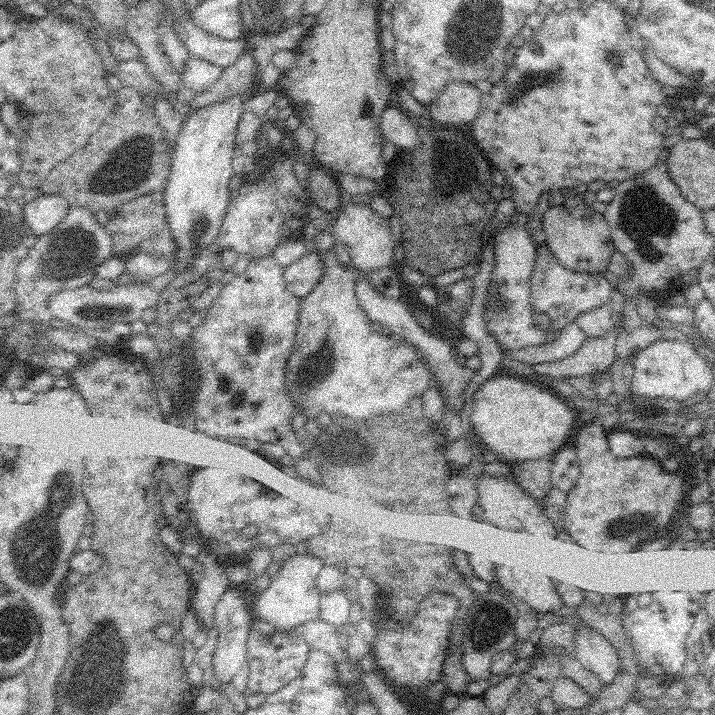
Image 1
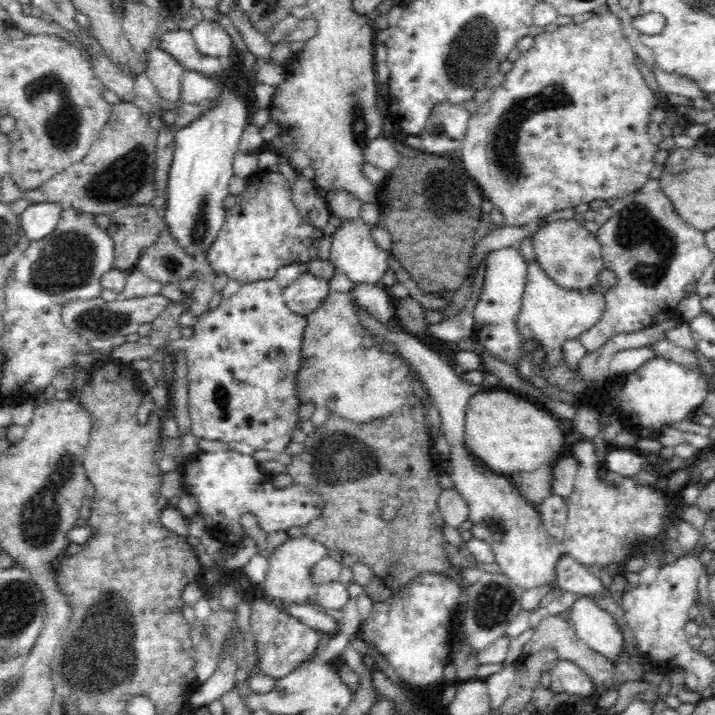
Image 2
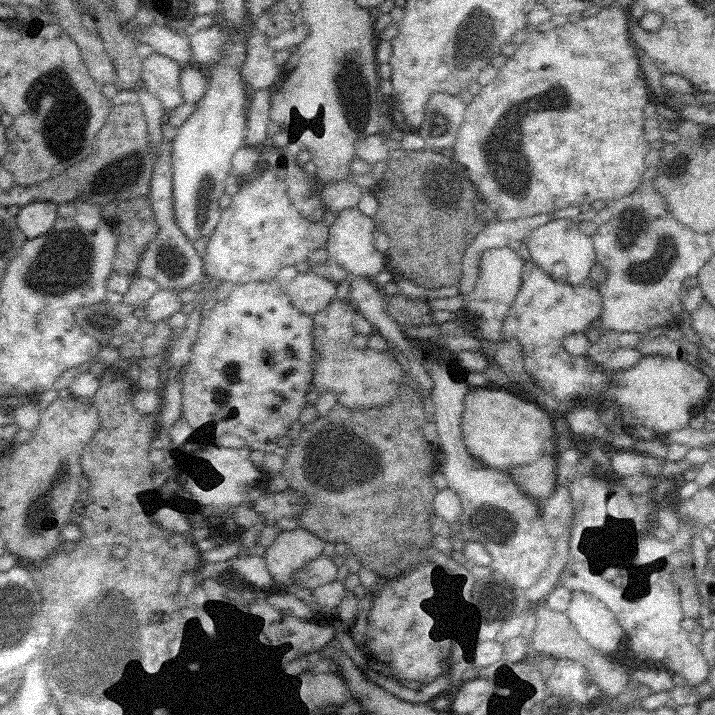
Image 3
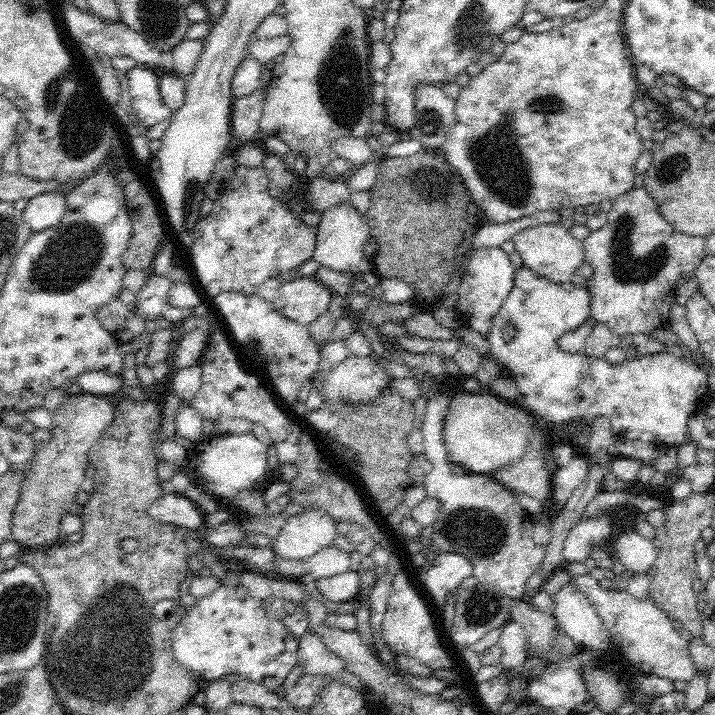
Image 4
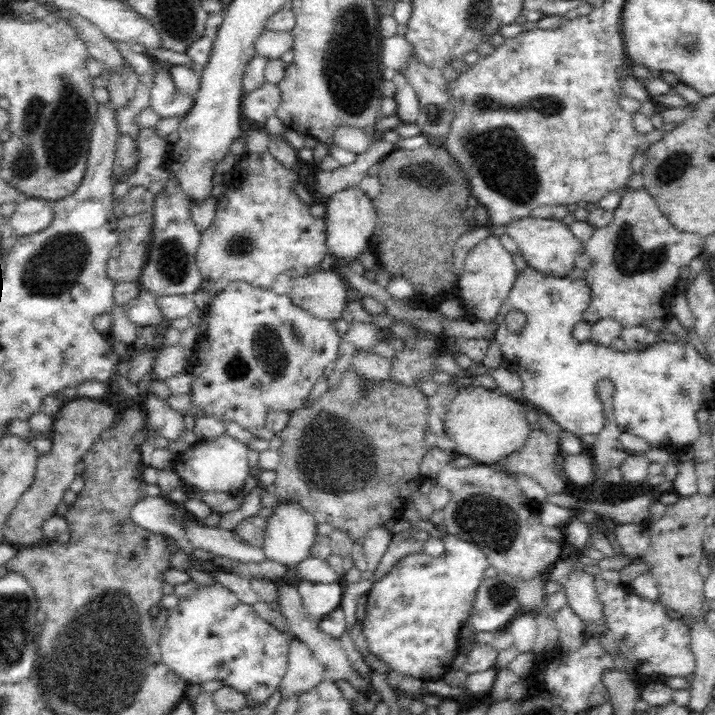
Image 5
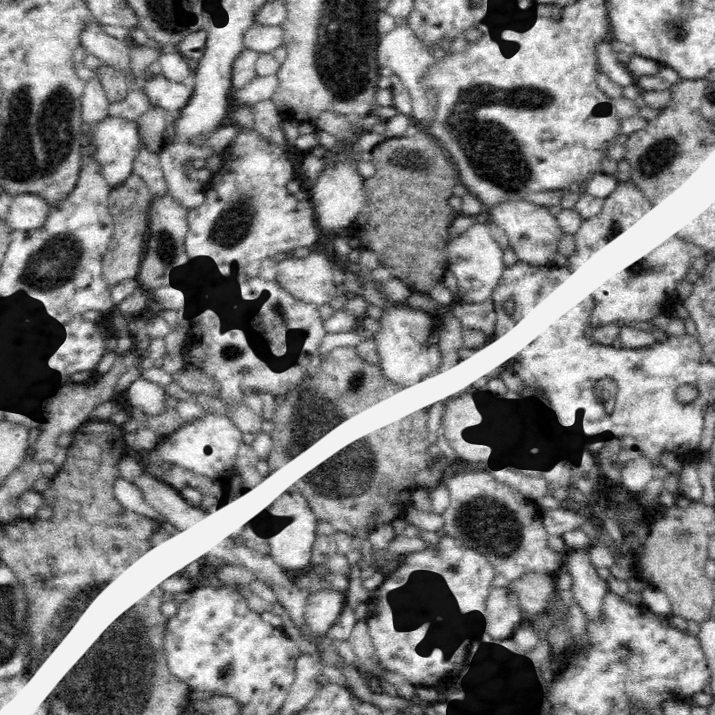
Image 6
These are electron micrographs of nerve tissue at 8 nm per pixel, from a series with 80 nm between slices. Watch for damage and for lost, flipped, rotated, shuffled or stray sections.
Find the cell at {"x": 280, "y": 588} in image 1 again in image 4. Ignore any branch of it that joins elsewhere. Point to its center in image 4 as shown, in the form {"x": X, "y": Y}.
{"x": 305, "y": 535}

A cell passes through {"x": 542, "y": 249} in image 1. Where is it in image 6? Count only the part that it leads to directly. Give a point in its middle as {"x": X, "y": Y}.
{"x": 553, "y": 357}

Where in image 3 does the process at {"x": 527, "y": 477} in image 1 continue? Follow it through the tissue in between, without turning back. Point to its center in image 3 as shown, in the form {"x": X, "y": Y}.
{"x": 540, "y": 480}

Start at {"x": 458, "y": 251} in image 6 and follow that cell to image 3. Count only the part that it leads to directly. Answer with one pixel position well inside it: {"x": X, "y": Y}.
{"x": 501, "y": 271}

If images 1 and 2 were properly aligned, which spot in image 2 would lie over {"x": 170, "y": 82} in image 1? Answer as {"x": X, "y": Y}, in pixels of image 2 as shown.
{"x": 167, "y": 99}

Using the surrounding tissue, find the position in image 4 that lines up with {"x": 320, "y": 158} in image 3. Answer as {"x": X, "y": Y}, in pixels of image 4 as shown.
{"x": 309, "y": 164}

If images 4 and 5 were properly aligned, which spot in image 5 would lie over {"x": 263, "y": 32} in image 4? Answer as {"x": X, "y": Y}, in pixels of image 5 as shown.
{"x": 274, "y": 26}

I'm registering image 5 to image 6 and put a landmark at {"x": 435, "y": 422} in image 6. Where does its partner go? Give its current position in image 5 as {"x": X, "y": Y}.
{"x": 429, "y": 414}

